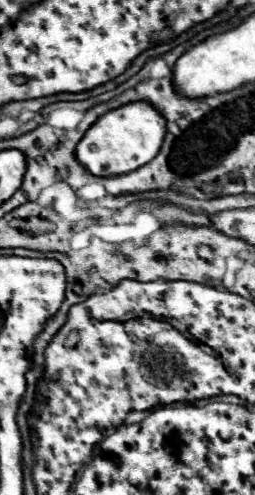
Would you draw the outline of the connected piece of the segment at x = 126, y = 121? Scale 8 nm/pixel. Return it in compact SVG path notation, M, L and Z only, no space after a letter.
M144 101L128 103L124 107L108 111L86 131L86 135L76 147L76 159L78 163L82 163L82 167L86 167L86 171L98 177L126 175L146 165L158 155L164 135L166 121L152 105Z

